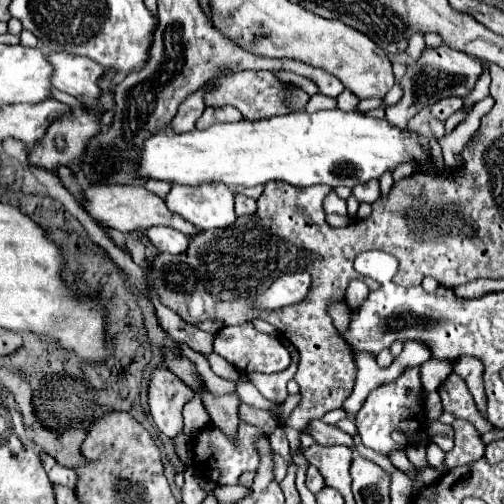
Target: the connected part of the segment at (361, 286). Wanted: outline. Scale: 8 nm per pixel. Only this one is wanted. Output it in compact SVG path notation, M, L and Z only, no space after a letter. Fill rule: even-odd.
M352 280L346 290L346 302L351 310L359 307L369 295L368 286L361 280Z

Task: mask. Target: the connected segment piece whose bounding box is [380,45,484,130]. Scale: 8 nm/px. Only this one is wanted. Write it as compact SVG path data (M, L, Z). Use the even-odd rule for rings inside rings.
M440 45L436 49L426 49L424 55L418 61L408 63L406 75L400 79L402 87L404 87L404 97L396 103L396 105L380 105L386 111L386 121L390 121L390 125L398 125L398 129L407 129L408 119L414 117L414 113L418 113L422 107L430 107L432 103L446 99L446 97L466 97L478 77L484 73L484 63L466 55L466 53L458 53L446 45Z

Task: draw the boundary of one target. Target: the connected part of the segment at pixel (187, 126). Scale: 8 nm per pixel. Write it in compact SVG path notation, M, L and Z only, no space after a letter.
M194 91L192 95L188 95L188 99L180 105L176 117L172 119L172 129L174 133L184 133L184 131L192 131L196 119L202 115L204 111L204 95L202 91Z

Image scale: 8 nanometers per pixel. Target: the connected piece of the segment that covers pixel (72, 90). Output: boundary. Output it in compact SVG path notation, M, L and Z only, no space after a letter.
M48 53L46 55L54 73L52 87L82 99L96 101L100 97L98 79L104 75L102 65L90 61L88 57L78 57L70 53Z

